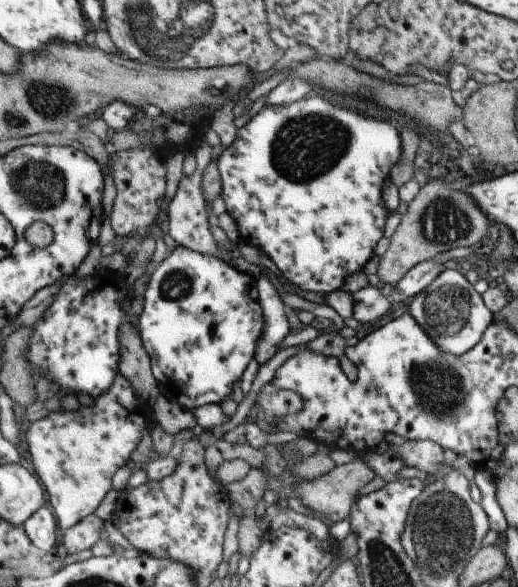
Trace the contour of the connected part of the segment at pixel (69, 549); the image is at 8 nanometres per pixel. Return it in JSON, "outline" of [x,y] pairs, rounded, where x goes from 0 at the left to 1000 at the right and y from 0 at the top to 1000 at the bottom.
{"outline":[[[185,876],[166,879],[162,886],[122,906],[124,920],[116,932],[118,942],[147,944],[174,937],[181,927],[193,923],[201,888]]]}

